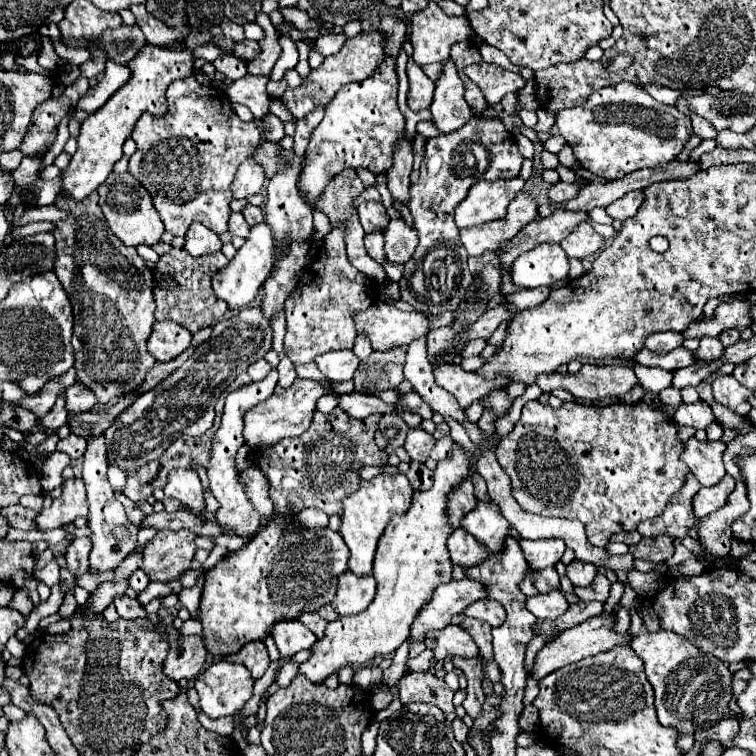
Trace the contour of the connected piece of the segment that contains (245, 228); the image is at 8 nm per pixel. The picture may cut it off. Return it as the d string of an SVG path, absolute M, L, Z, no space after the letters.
M231 214L229 232L231 232L231 236L243 236L243 238L249 236L249 224L245 222L243 214Z

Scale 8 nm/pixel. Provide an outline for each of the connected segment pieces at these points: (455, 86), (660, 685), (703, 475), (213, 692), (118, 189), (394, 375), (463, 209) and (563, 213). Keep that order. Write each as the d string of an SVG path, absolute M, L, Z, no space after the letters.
M447 58L443 62L443 72L441 72L439 80L435 82L435 96L433 96L433 104L429 108L433 114L435 126L443 134L459 130L467 120L471 120L475 116L473 110L467 106L463 92L465 92L465 88L455 70L455 64L451 62L451 58Z
M631 618L631 636L629 646L645 664L647 680L655 690L657 718L663 726L675 728L679 736L689 736L707 722L731 718L729 702L733 698L733 672L723 660L703 654L681 634L667 630L649 632L645 624L635 618Z
M691 438L685 442L685 452L681 454L681 460L691 468L695 478L701 486L713 486L725 476L723 468L723 456L725 444L723 442L699 442L697 438Z
M221 660L195 678L195 690L201 710L209 718L233 716L251 698L253 678L243 664Z
M129 172L111 174L111 178L107 178L107 182L103 182L103 186L99 186L97 192L99 192L99 208L103 210L109 228L123 244L127 244L127 246L139 246L139 244L153 246L161 240L165 226L153 206L153 198L139 180L131 178Z
M399 346L387 352L371 352L371 356L365 358L355 370L355 392L375 394L381 390L395 390L405 378L405 352L407 346Z
M523 178L475 182L465 200L459 202L459 206L455 208L455 224L463 228L503 218L507 206L521 192L523 186Z
M555 210L547 218L535 218L523 228L513 240L507 242L507 250L503 250L503 262L513 264L517 256L523 252L543 244L543 242L561 242L565 240L581 222L589 222L587 212L573 212L573 210Z

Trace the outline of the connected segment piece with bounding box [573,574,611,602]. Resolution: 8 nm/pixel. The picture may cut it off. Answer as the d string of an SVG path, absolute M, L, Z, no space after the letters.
M599 574L591 586L585 586L585 588L579 588L577 586L577 588L573 588L573 592L583 602L591 602L591 600L605 602L609 598L609 588L611 588L611 582L607 580L607 576L605 574Z

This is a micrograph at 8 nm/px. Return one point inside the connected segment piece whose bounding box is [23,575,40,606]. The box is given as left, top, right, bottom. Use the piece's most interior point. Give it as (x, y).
(30, 585)

